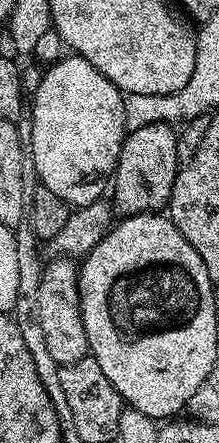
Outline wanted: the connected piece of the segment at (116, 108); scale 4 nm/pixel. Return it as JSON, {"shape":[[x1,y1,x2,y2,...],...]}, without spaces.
{"shape":[[70,53,49,64,45,68,42,80,34,91,34,116,30,119,28,131,28,155,34,159,34,171,38,174,37,182,52,189,56,197,64,197,71,208,77,209,92,201,103,198,108,180,113,176,120,149,126,140,128,128,124,117,124,93,104,73,96,69,84,57]]}

